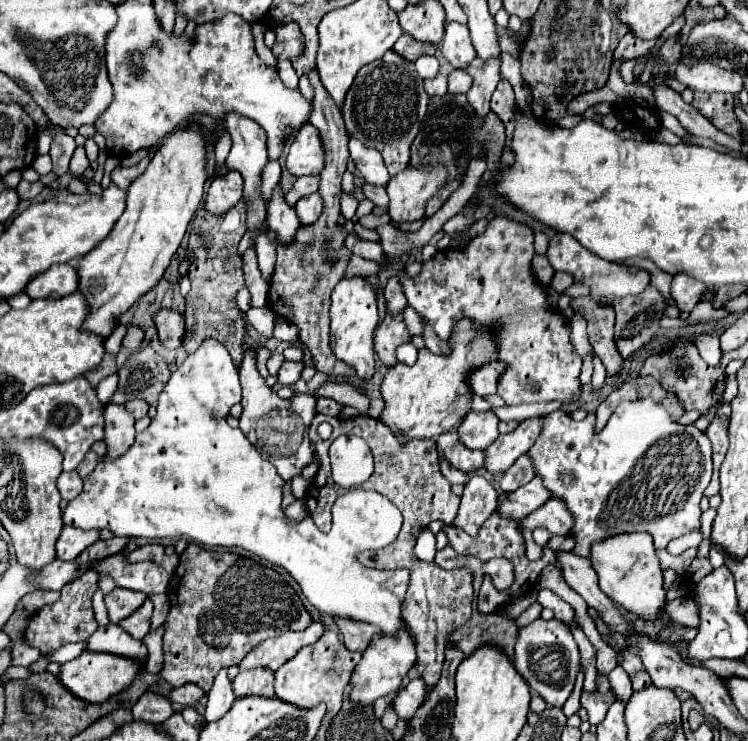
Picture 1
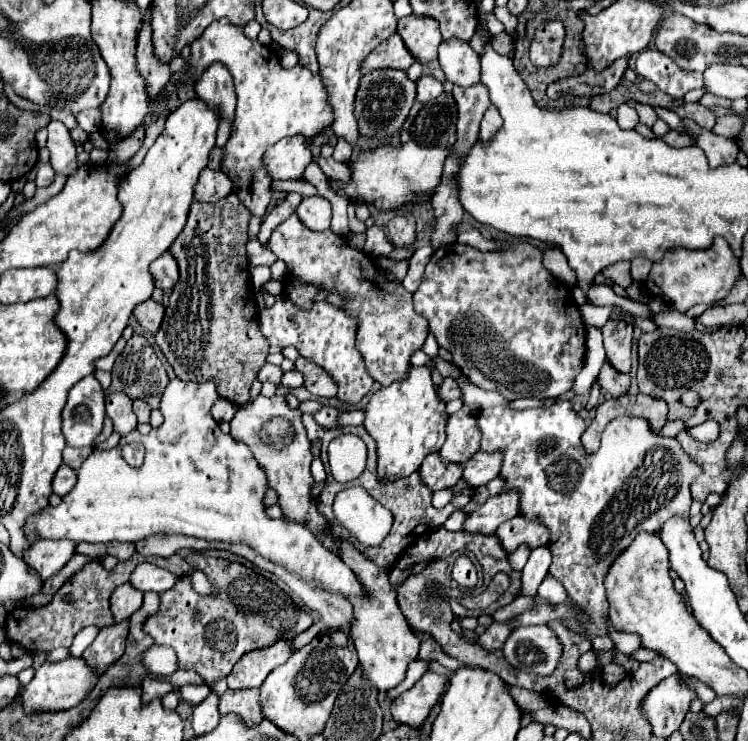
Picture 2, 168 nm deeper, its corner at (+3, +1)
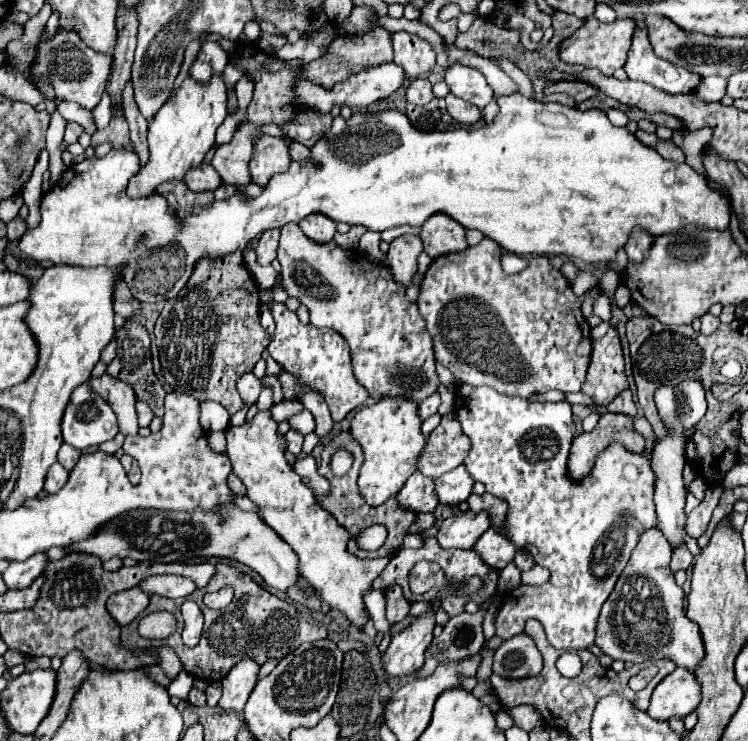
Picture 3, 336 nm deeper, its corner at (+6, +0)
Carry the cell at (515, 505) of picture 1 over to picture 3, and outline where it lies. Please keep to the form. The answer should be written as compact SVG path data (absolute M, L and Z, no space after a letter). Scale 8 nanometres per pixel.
M457 512L445 518L439 526L437 540L441 548L469 550L475 546L477 538L489 528L487 512Z

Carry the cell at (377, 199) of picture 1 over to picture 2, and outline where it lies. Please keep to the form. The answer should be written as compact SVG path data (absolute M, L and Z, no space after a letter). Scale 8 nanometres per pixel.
M318 159L318 163L320 163L320 169L326 173L326 177L340 179L340 181L346 181L346 183L350 181L350 167L346 163L338 163L334 159L328 159L328 161Z

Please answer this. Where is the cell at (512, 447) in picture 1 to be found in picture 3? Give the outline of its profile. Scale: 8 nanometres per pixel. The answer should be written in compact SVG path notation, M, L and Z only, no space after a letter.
M457 466L455 470L443 474L441 478L435 478L433 482L435 482L439 504L451 506L451 508L465 502L473 488L473 478L467 474L465 466Z

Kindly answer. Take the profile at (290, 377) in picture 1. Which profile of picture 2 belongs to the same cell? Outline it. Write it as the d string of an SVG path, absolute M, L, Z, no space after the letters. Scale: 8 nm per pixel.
M264 365L262 369L260 369L260 373L258 373L258 379L262 381L262 383L266 383L266 381L272 381L274 385L280 385L280 379L282 379L282 369L278 367L278 365Z

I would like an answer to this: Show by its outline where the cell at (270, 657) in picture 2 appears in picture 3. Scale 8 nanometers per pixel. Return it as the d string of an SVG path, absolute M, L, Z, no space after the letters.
M249 658L241 660L237 666L233 666L233 670L223 678L223 696L217 706L239 714L243 710L251 690L257 684L257 670L259 670L259 664Z

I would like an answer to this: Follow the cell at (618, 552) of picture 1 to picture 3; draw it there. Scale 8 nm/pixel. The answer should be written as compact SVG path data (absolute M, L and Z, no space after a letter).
M651 528L641 536L637 550L633 550L627 568L597 618L595 646L599 646L603 654L633 664L669 658L677 666L697 668L705 652L703 640L699 626L685 616L685 594L669 570L671 552L671 544L661 530Z

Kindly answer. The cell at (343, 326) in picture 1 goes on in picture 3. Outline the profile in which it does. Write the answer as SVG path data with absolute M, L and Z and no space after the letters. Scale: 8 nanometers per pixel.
M269 302L269 308L273 312L277 330L267 350L283 370L299 378L299 386L295 388L297 396L303 394L307 388L321 392L331 410L333 422L341 422L351 410L367 402L369 394L365 388L359 386L359 382L353 376L349 346L341 334L329 328L315 328L311 324L301 324L297 314L289 312L283 304Z

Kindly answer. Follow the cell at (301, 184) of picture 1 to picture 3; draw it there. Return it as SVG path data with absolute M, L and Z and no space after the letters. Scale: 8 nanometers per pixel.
M267 230L261 234L255 254L257 254L257 264L259 266L269 266L275 256L277 256L277 242L279 242L279 230Z

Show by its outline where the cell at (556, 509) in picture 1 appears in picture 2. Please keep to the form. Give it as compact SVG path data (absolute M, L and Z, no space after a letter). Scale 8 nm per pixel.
M516 515L512 521L502 523L496 535L508 553L512 553L520 543L528 543L530 549L548 543L548 529L544 529L540 521L524 521L520 515Z

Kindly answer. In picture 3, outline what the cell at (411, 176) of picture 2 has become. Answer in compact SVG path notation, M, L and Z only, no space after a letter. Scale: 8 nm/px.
M521 94L501 96L501 110L493 118L493 122L485 124L479 130L471 130L471 132L463 130L463 128L449 130L449 132L421 132L421 130L411 126L409 118L401 110L379 110L375 114L371 114L371 112L353 112L349 120L343 120L341 116L337 116L337 118L333 118L333 124L321 134L319 142L313 144L311 160L307 160L307 162L291 162L289 170L285 170L281 174L275 174L269 180L269 184L265 186L261 196L251 198L251 196L235 194L235 196L231 196L227 200L213 200L211 206L195 206L193 214L183 218L183 220L179 220L175 216L169 202L159 194L151 194L151 196L145 196L145 198L139 198L139 200L133 200L133 198L127 196L127 184L139 170L139 158L137 158L135 152L111 150L103 158L93 156L93 158L87 158L85 162L81 162L81 172L77 168L79 168L79 164L69 166L69 170L63 174L63 178L43 196L41 222L39 222L37 228L27 230L23 234L17 248L29 260L49 260L53 264L69 264L69 266L83 266L83 268L121 266L121 280L129 286L129 290L133 290L133 296L141 304L159 304L163 300L175 298L181 292L181 288L185 286L185 282L189 280L189 276L193 274L195 262L199 262L203 258L217 260L217 258L233 254L237 250L245 250L265 230L283 228L289 222L301 222L309 214L323 214L323 216L331 218L333 222L345 222L349 226L365 226L367 230L383 232L387 228L403 226L403 224L421 226L429 216L441 212L441 214L447 214L449 218L457 220L465 230L473 228L473 230L483 232L485 236L495 240L505 252L519 254L519 256L543 256L543 254L545 256L569 256L569 258L581 260L583 264L589 264L589 266L607 264L607 262L615 260L617 248L625 246L633 226L645 228L651 236L677 232L681 226L687 226L687 224L697 224L697 226L715 228L715 230L725 230L729 226L729 198L725 198L717 190L711 190L707 186L707 180L703 176L699 176L689 164L673 164L671 160L661 158L653 148L641 144L631 132L627 132L627 128L615 128L609 122L607 114L601 112L601 110L581 112L579 108L567 108L567 106L561 106L561 104L555 104L555 102L547 102L547 104L535 102L535 100L529 100L525 96L521 96Z

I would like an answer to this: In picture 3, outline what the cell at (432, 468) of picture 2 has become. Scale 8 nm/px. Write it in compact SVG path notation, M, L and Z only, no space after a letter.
M415 472L409 476L401 492L397 494L397 504L403 510L413 510L413 514L421 512L433 512L437 502L437 494L433 488L433 480L421 476L421 472Z

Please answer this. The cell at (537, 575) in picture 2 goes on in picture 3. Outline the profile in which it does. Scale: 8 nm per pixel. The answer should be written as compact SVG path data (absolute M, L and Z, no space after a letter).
M517 550L513 562L515 562L515 566L517 566L519 570L529 570L529 568L535 566L533 556L529 556L529 552L525 552L525 550Z

